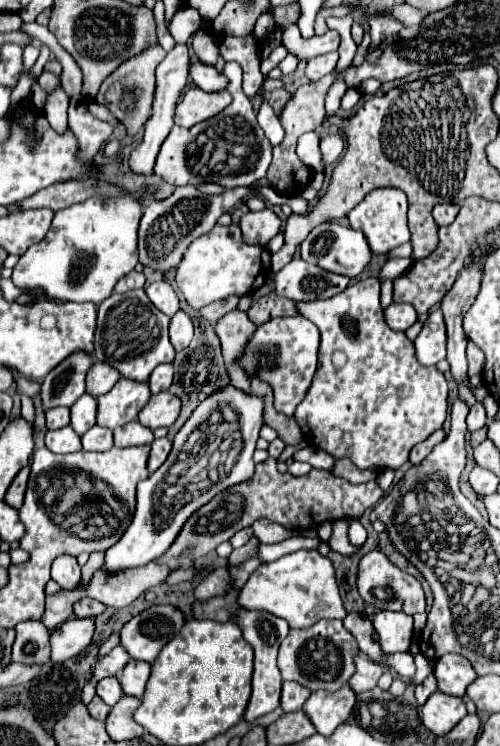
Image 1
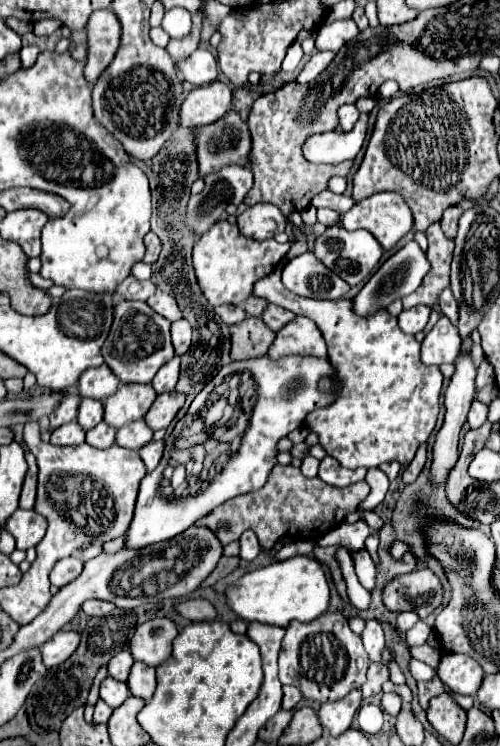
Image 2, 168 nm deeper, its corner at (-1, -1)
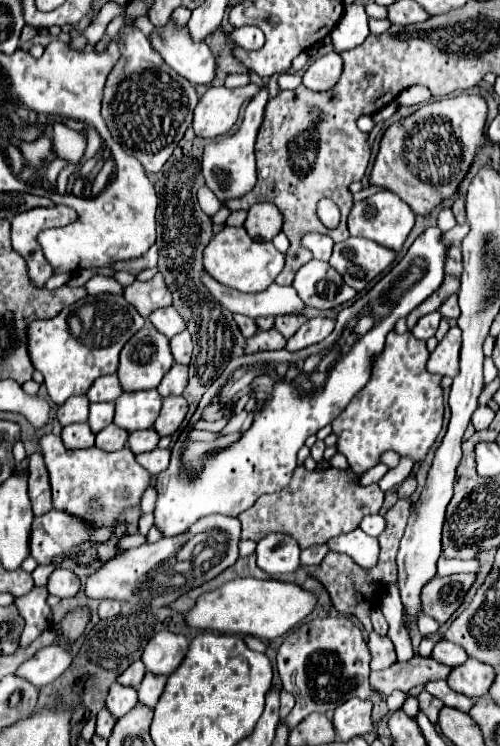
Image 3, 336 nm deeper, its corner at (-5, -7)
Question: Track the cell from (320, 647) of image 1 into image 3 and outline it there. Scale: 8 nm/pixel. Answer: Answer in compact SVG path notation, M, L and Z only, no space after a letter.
M345 615L313 619L289 633L277 651L277 671L283 689L295 695L297 703L283 719L283 725L293 729L311 713L333 713L339 707L339 699L341 703L351 697L369 699L373 693L369 685L369 661L371 653L361 629Z

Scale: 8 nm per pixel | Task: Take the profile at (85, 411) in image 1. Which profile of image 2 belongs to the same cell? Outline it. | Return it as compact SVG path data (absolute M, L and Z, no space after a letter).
M81 399L79 405L79 415L77 415L77 423L89 431L93 429L97 423L103 421L103 403L97 399Z

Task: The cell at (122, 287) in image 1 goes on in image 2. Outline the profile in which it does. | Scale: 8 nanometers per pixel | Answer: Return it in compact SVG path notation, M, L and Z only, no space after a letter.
M129 275L123 283L119 283L117 297L127 299L127 301L147 301L155 291L157 291L157 287L151 279L139 281L133 275Z

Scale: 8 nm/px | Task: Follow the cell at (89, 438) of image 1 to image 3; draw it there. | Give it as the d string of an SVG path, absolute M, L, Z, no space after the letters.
M107 425L103 431L97 433L97 439L95 439L95 447L103 449L103 451L119 451L125 447L127 443L127 431L125 429L119 429L117 425Z

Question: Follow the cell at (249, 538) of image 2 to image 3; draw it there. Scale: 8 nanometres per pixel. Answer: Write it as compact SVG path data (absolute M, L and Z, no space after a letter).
M267 535L257 543L257 567L265 573L293 573L299 567L299 545L293 537Z

